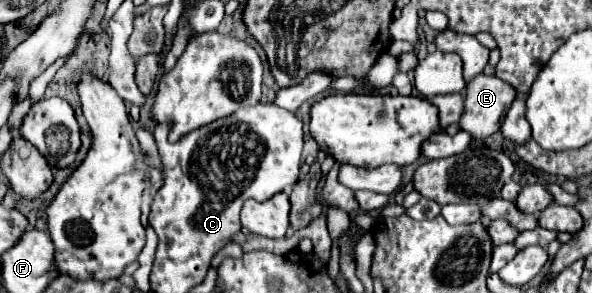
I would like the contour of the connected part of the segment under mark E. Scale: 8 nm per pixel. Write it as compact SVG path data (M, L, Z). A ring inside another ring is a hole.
M480 73L466 87L466 111L460 127L474 139L484 139L496 133L502 125L502 115L516 99L516 89L494 75Z

